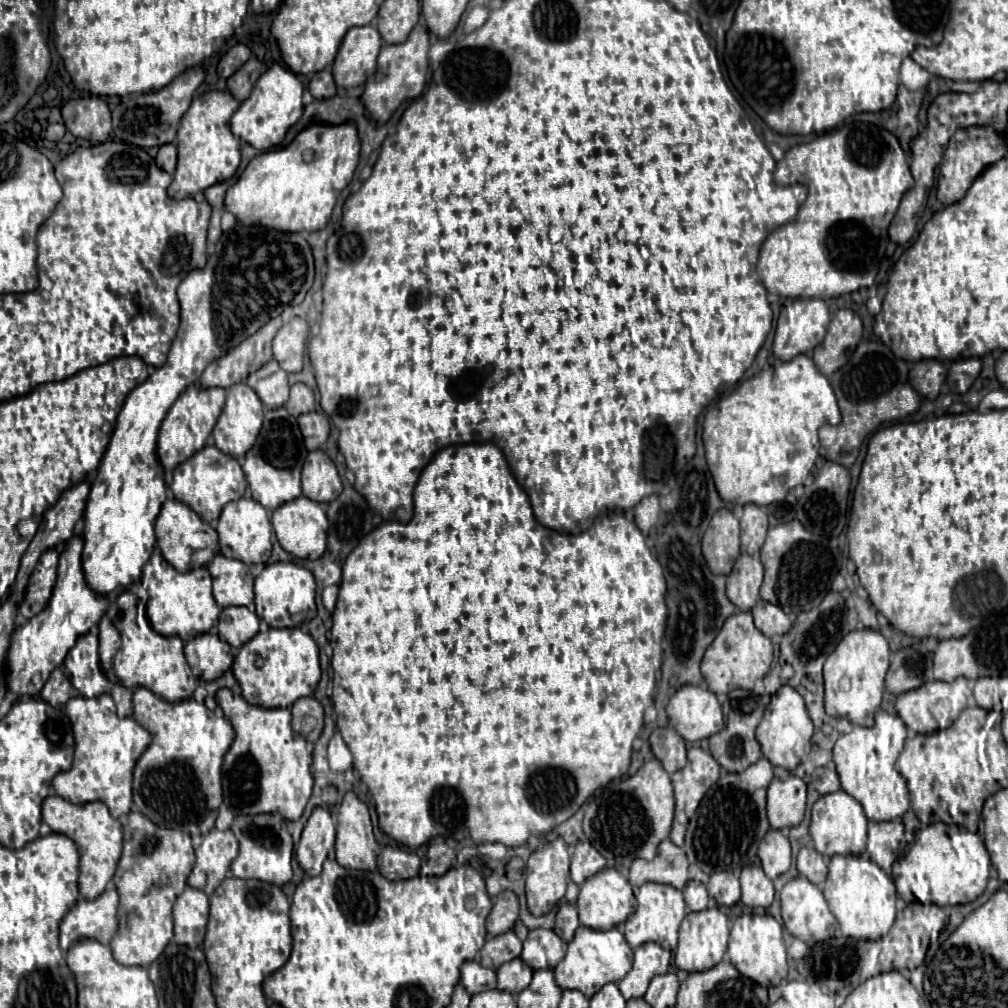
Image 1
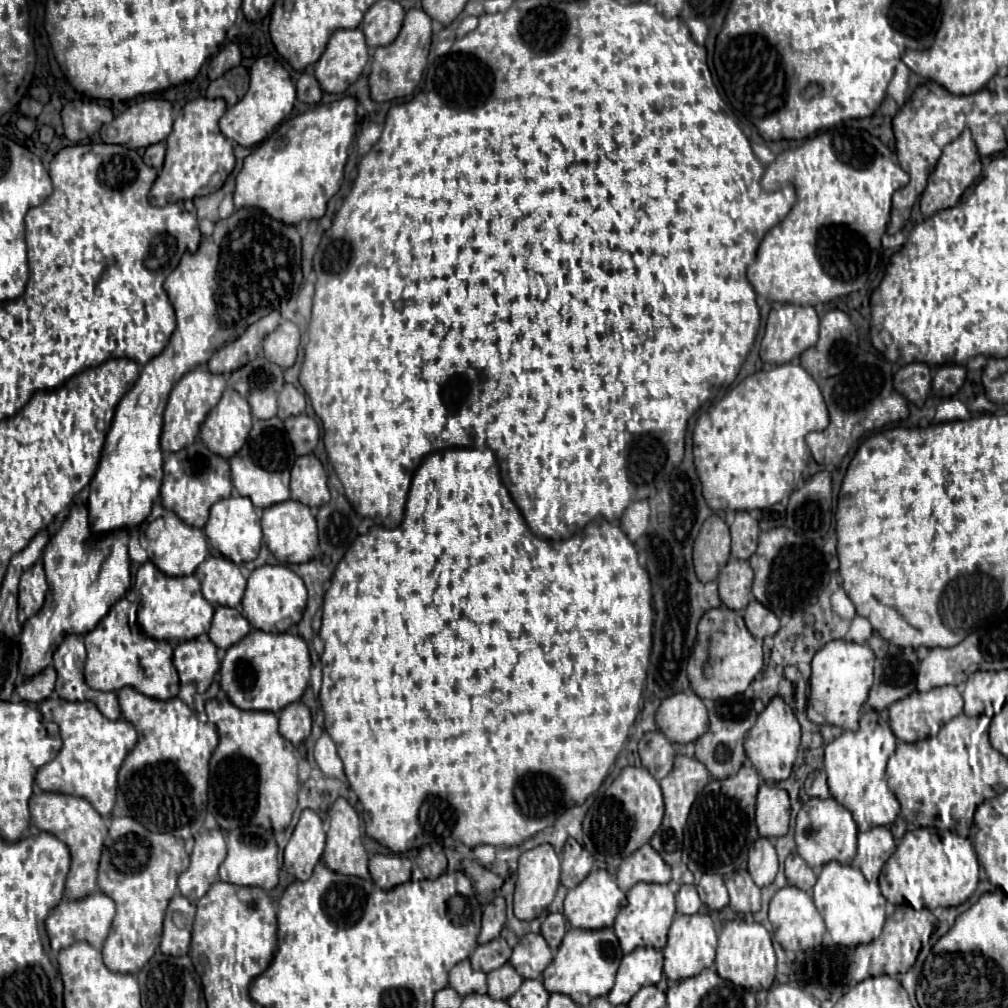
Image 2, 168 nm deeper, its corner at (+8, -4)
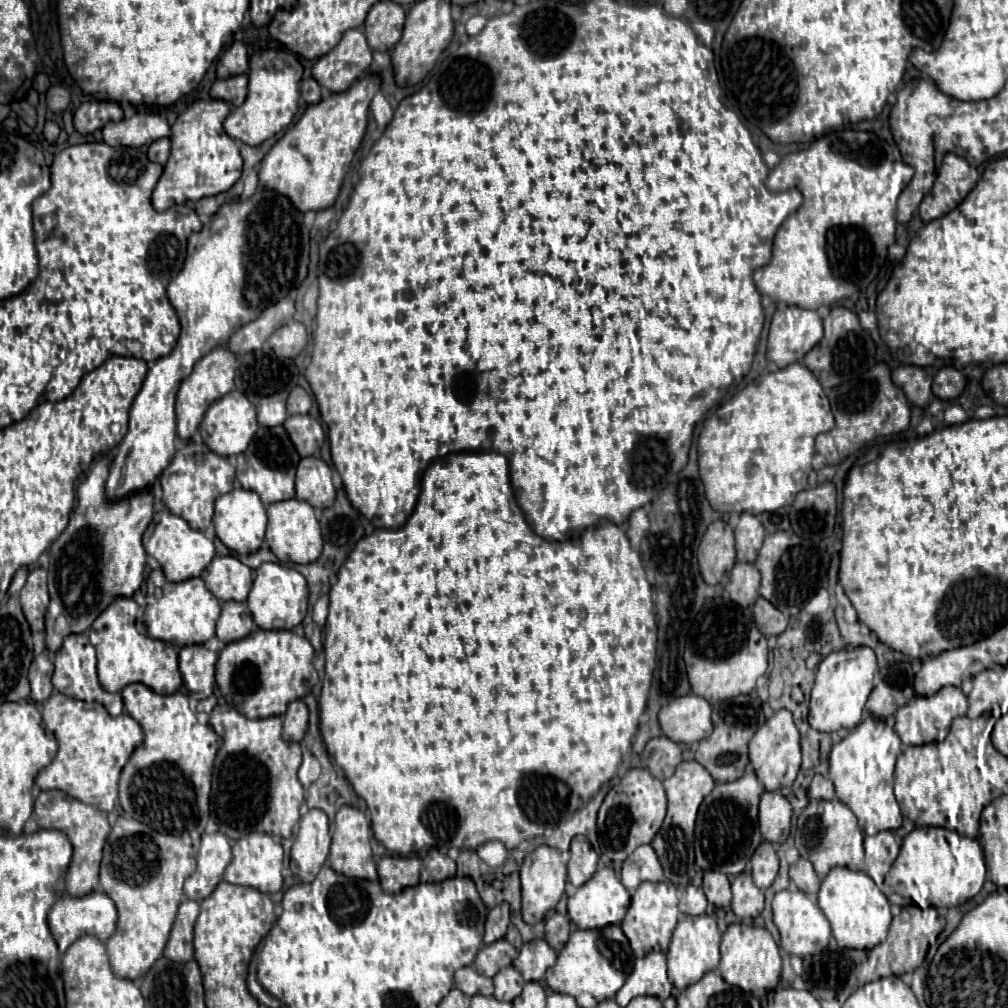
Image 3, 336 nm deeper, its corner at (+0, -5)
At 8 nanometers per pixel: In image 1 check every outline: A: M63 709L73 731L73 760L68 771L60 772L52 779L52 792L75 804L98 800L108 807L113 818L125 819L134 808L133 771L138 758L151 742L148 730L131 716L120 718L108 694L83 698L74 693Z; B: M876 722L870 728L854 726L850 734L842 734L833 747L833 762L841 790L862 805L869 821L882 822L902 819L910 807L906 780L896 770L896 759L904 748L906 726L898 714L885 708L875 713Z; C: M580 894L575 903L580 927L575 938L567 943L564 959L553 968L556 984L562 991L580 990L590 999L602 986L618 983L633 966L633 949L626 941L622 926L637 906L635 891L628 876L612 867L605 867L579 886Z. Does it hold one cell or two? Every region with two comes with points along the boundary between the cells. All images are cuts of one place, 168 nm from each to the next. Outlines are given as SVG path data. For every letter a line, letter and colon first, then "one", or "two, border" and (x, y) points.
A: one
B: one
C: two, border (581, 925), (604, 930), (611, 927), (621, 928)

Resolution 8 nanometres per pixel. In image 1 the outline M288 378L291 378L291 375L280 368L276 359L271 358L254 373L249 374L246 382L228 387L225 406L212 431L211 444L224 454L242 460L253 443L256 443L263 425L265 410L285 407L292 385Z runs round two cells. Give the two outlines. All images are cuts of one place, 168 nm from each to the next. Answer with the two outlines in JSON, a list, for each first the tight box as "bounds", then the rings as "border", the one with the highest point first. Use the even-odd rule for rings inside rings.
[{"bounds":[247,358,292,410],"border":[[[271,358],[254,373],[248,375],[247,386],[250,386],[260,397],[264,410],[277,410],[285,407],[289,399],[292,382],[291,375],[280,368],[278,361]]]},{"bounds":[211,382,264,460],"border":[[[246,382],[228,387],[225,406],[223,406],[222,413],[212,431],[211,444],[224,454],[242,460],[248,450],[252,448],[253,443],[256,443],[263,425],[264,413],[260,397],[250,386],[247,386]]]}]

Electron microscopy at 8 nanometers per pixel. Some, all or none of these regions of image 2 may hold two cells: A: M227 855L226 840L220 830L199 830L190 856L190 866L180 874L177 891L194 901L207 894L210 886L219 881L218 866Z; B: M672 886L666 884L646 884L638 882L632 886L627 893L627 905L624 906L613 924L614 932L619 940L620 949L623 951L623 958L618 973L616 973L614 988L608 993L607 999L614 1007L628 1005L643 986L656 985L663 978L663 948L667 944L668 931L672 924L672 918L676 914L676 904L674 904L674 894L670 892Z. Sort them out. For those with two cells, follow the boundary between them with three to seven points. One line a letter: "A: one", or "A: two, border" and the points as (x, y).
A: one
B: two, border (662, 951), (649, 946), (638, 946), (630, 953), (623, 955)

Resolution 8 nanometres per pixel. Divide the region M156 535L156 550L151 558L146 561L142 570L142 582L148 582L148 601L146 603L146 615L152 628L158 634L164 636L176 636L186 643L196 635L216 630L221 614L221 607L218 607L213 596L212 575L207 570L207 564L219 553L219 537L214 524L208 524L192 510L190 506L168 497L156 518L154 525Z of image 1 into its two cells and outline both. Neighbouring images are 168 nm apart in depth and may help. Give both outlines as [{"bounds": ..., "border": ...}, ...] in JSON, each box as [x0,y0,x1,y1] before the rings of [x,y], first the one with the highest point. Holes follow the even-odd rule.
[{"bounds":[154,497,219,573],"border":[[[168,497],[160,507],[154,528],[156,550],[160,551],[163,558],[178,572],[185,573],[205,567],[219,553],[219,537],[214,524],[204,522],[190,506],[172,497]]]},{"bounds":[142,551,222,643],"border":[[[153,551],[142,570],[142,582],[148,582],[146,615],[150,626],[158,634],[176,636],[185,643],[196,635],[216,630],[222,608],[213,596],[212,580],[206,566],[181,573],[163,558],[160,551]]]}]

